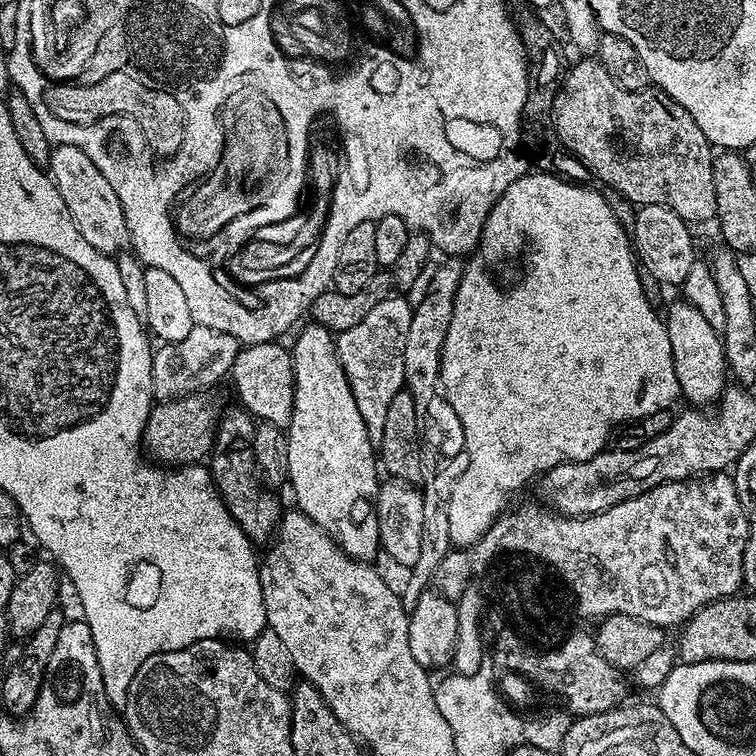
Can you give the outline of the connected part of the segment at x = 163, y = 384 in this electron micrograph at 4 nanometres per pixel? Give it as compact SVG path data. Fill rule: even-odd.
M194 326L182 342L173 344L161 343L152 354L152 395L157 401L175 400L181 396L190 396L203 393L203 388L216 384L220 379L227 377L234 366L234 358L240 353L240 341L230 334L219 332L213 328Z

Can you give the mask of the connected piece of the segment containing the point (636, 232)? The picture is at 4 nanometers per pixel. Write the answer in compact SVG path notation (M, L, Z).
M641 204L636 209L634 226L630 229L630 239L634 255L662 286L668 284L683 285L686 274L690 274L690 266L698 263L696 244L692 241L693 229L689 221L683 220L674 210L661 204Z

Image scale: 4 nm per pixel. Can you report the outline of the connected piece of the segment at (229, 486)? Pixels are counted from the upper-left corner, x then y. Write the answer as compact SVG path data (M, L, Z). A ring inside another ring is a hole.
M239 406L225 411L216 425L216 436L212 439L212 451L206 467L212 473L216 491L228 507L228 513L236 520L236 525L248 535L253 545L267 545L280 526L282 507L275 491L262 486L256 470L256 459L252 453L257 421L251 412ZM212 460L212 461L211 461ZM268 491L268 492L267 492Z

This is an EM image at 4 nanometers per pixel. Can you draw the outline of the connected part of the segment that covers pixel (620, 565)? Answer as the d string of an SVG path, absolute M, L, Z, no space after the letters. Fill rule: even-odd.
M727 471L701 474L687 480L671 480L669 484L660 484L656 488L650 489L646 494L638 494L626 502L618 502L618 506L610 506L610 510L602 510L593 516L561 516L552 510L543 511L534 512L532 509L526 508L522 512L514 512L510 516L504 514L493 520L492 525L488 528L488 533L479 542L461 547L459 550L449 550L446 558L442 558L438 570L434 570L431 587L440 595L447 597L448 600L456 602L468 586L476 580L475 576L482 575L484 567L495 556L500 556L503 552L517 552L520 558L527 558L530 555L536 556L537 559L547 557L567 576L576 592L579 592L584 613L620 609L620 613L624 616L648 621L665 630L675 629L678 626L678 616L681 616L684 621L689 620L698 609L712 604L715 600L724 600L728 596L737 595L741 591L744 582L744 551L748 541L748 516L744 513L744 507L736 493L735 479Z

